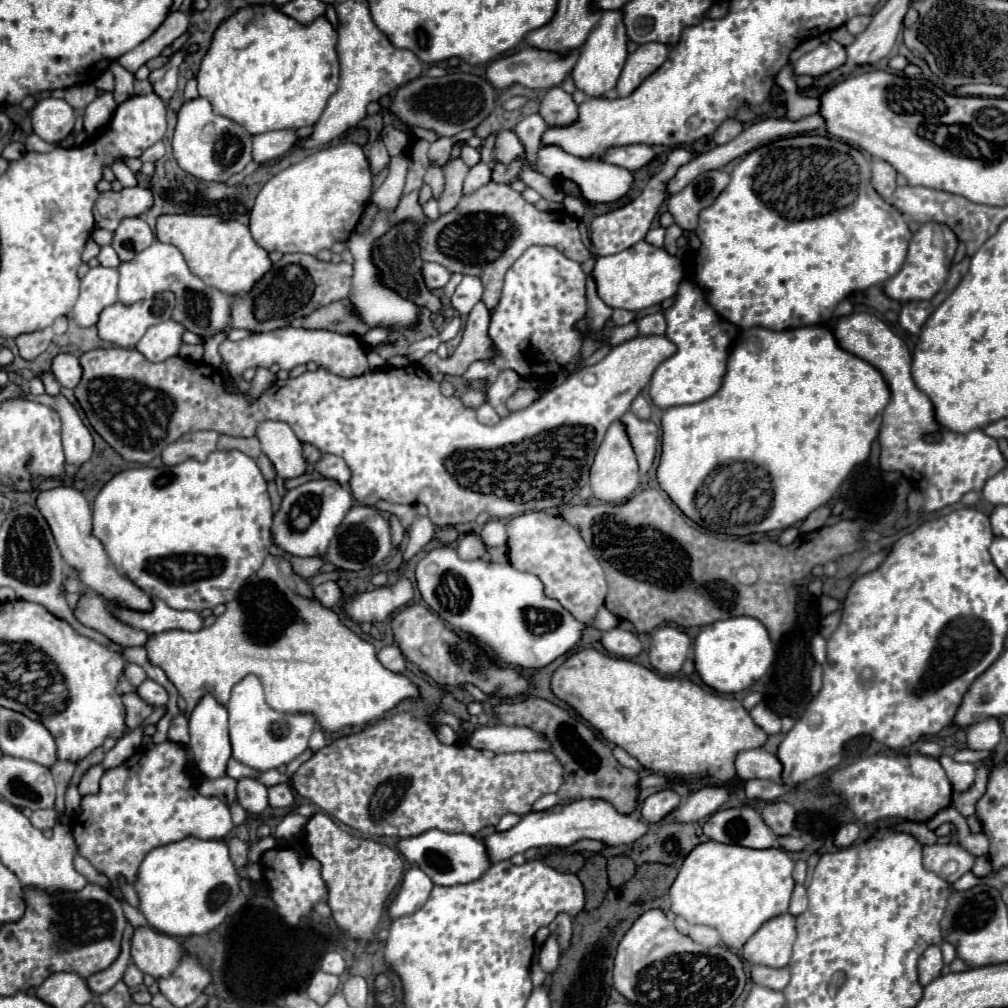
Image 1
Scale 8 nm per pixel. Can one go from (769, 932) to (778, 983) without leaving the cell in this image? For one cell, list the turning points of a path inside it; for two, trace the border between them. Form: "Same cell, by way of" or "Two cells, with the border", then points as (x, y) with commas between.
Two cells, with the border (750, 966), (763, 965), (770, 966), (771, 968), (784, 968), (785, 966), (789, 965)

